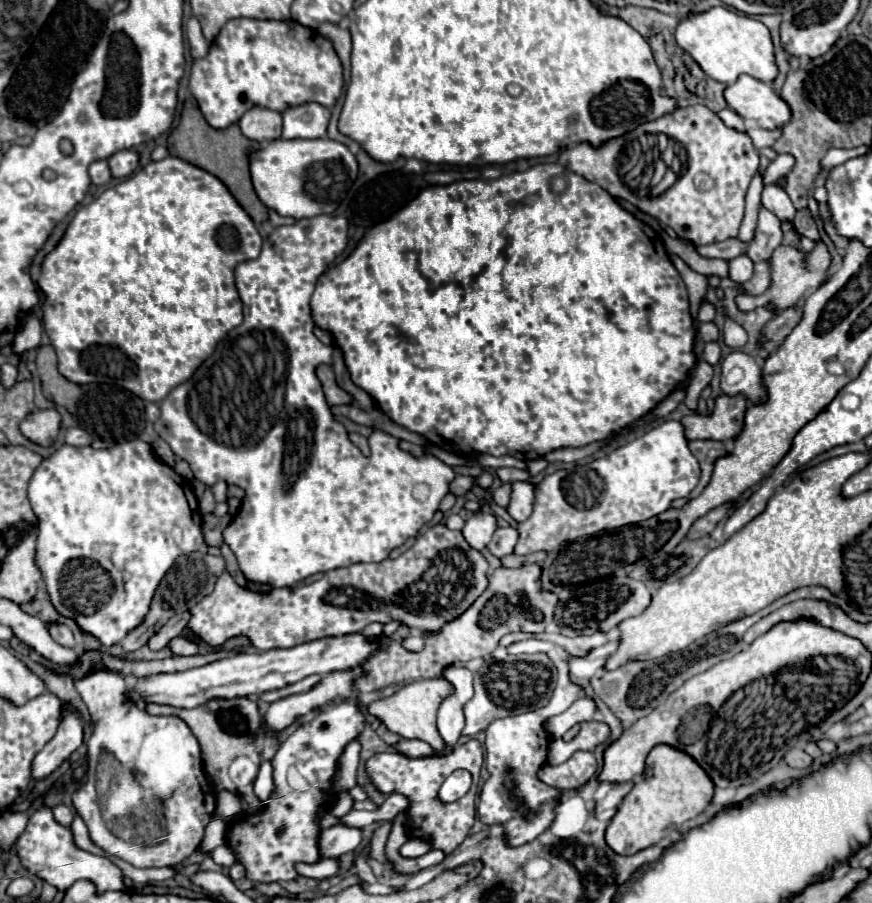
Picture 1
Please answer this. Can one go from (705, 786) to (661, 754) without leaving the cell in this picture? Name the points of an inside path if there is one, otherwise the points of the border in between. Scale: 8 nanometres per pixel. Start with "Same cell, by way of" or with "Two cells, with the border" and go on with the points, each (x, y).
Same cell, by way of (681, 771)

